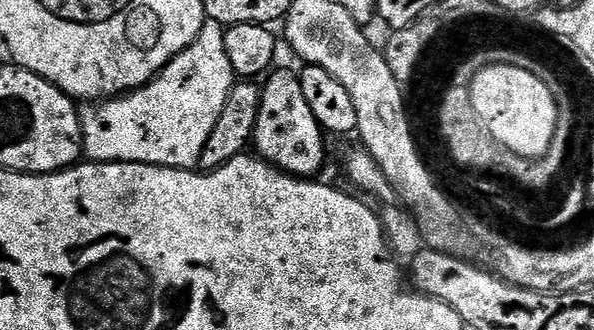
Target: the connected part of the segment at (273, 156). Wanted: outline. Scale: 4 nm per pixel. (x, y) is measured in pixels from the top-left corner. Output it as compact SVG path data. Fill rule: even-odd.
M276 68L261 85L263 94L255 124L253 149L276 169L292 173L294 177L311 179L319 175L327 161L328 138L325 136L325 130L317 123L317 115L313 115L304 92L301 91L299 73L278 69Z

